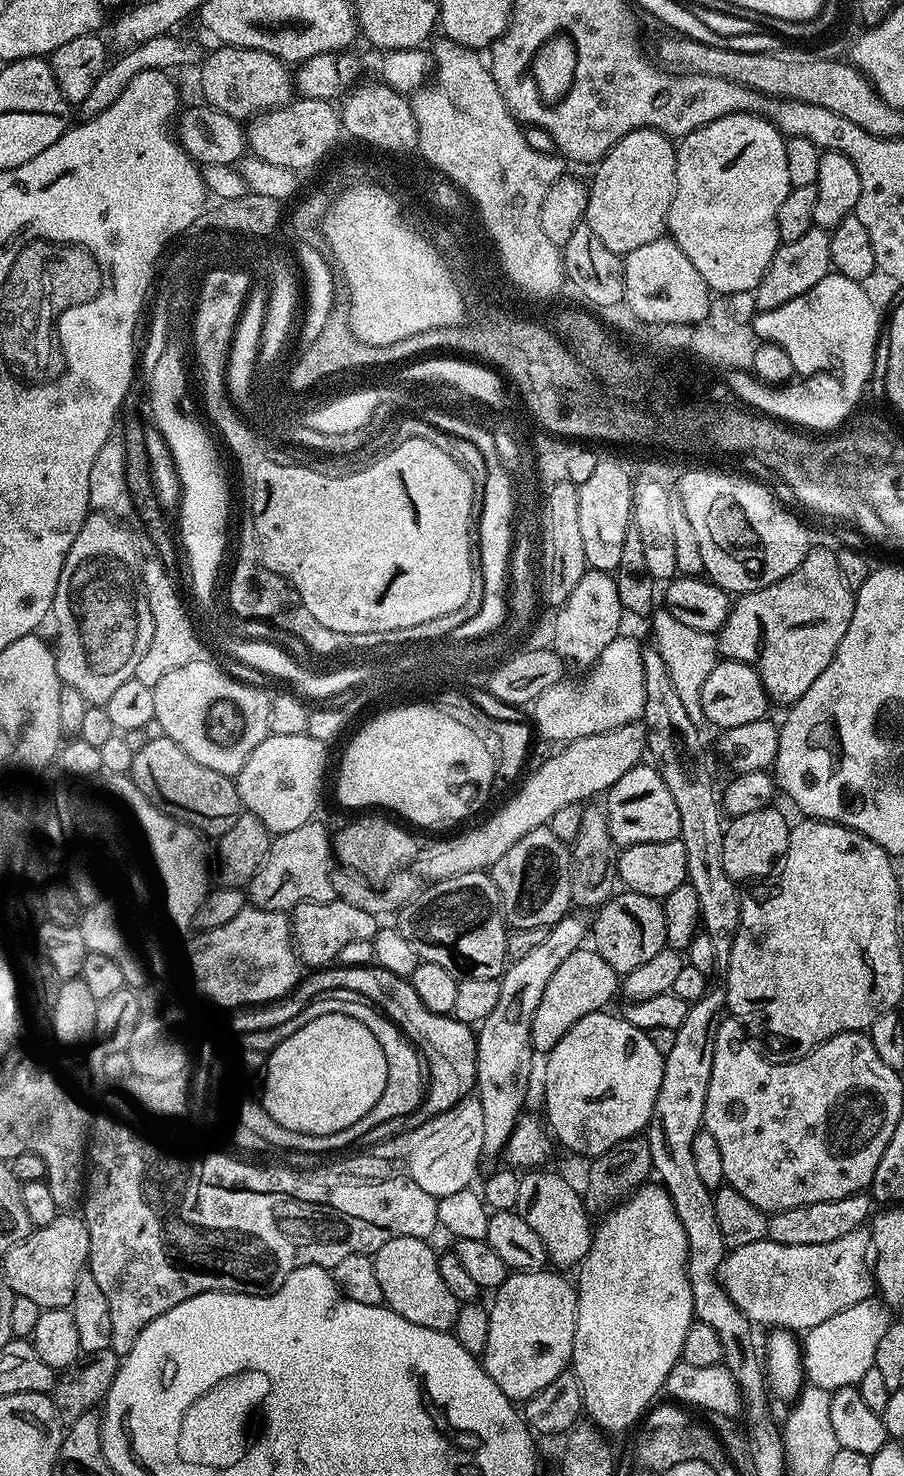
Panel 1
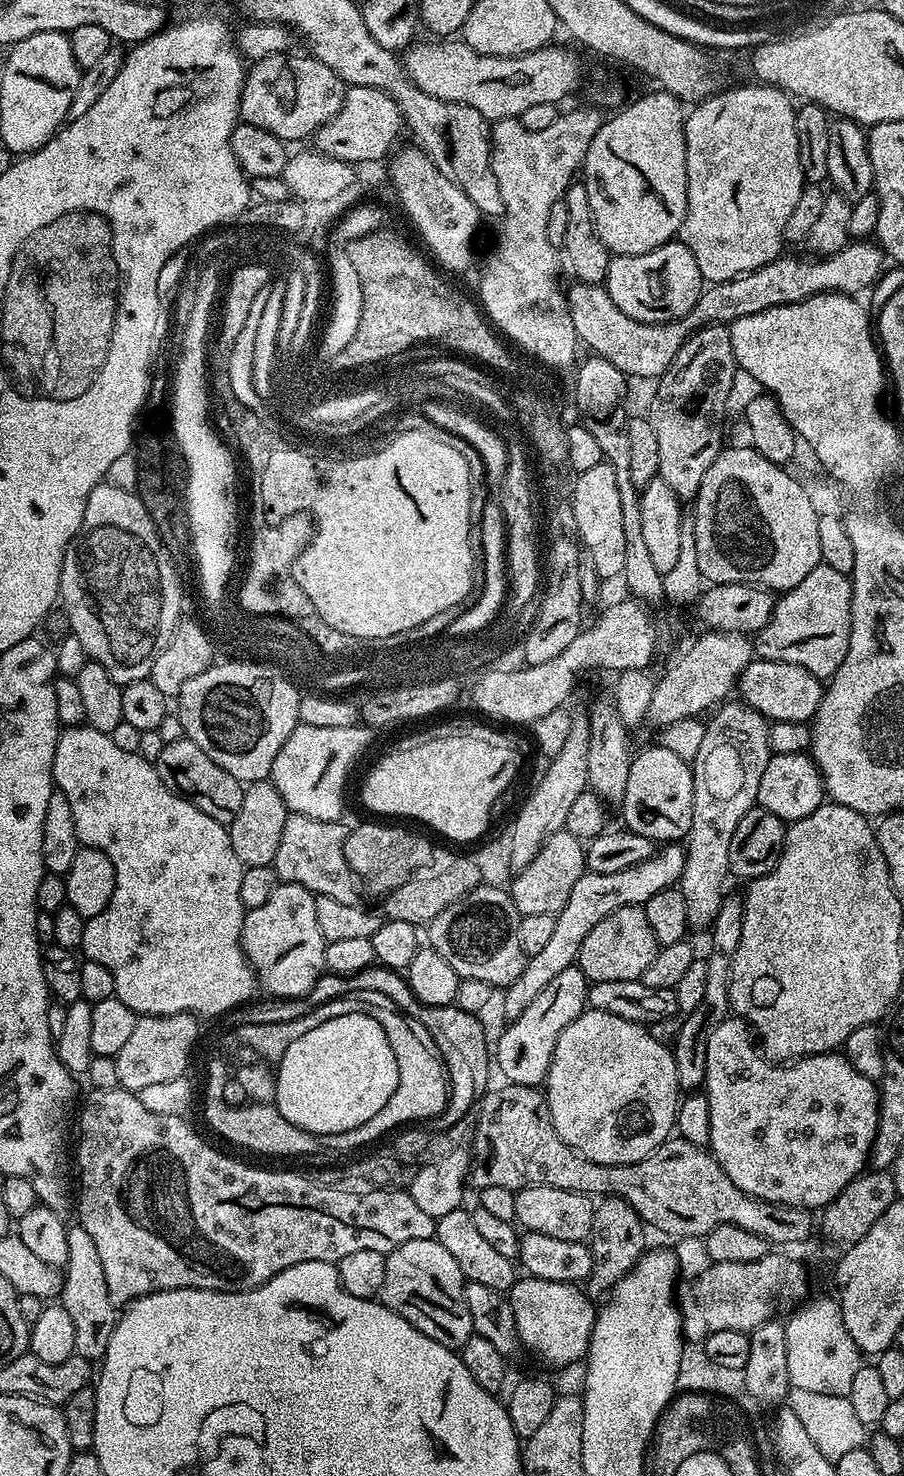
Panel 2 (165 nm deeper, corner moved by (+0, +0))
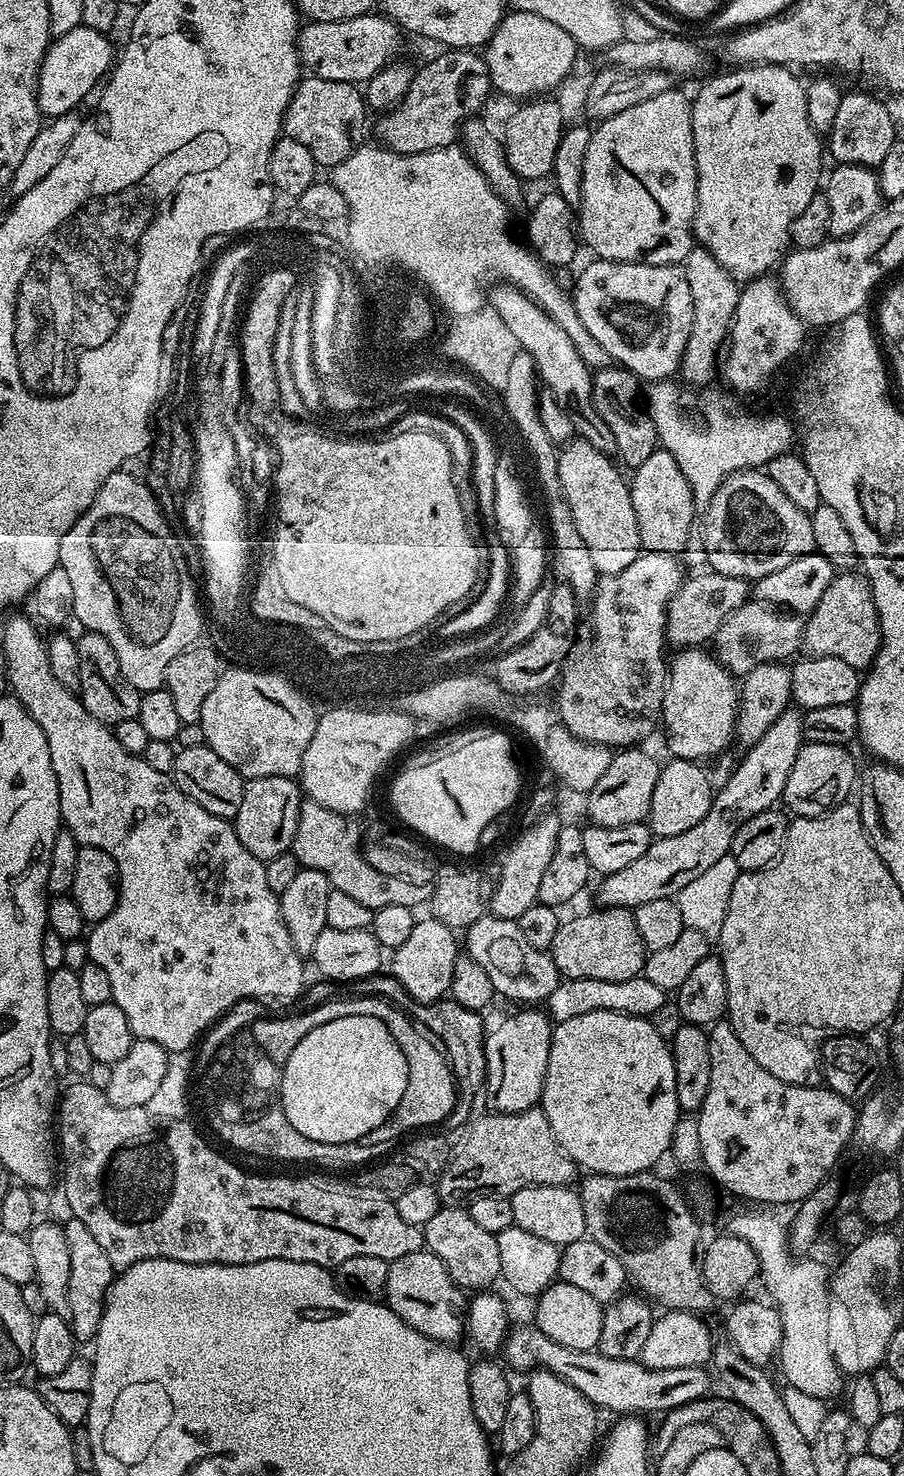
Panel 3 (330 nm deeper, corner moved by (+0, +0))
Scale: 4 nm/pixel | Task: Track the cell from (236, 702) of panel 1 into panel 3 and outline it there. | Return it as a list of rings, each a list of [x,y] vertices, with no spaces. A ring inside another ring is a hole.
[[[232,666],[227,670],[221,671],[218,682],[214,686],[214,690],[210,690],[209,697],[206,702],[202,702],[202,714],[200,715],[200,723],[198,731],[201,732],[203,743],[214,750],[214,754],[218,754],[218,758],[222,758],[226,762],[230,762],[230,766],[234,766],[234,770],[238,770],[240,775],[248,780],[257,780],[263,776],[291,776],[295,777],[299,773],[302,766],[302,754],[306,754],[306,746],[310,746],[310,738],[314,738],[314,730],[316,729],[316,721],[318,719],[317,709],[312,709],[313,701],[300,689],[296,688],[288,678],[277,674],[272,670],[253,670],[243,668],[241,666]]]

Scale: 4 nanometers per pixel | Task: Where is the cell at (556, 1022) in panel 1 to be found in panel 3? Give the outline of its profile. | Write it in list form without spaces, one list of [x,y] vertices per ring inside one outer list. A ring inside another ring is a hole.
[[[516,1010],[513,1016],[508,1016],[496,1029],[487,1033],[484,1042],[484,1053],[486,1054],[486,1070],[488,1071],[486,1077],[486,1096],[488,1092],[488,1108],[493,1112],[521,1112],[522,1110],[530,1110],[540,1104],[540,1095],[544,1093],[544,1083],[546,1082],[546,1066],[550,1058],[550,1042],[552,1041],[552,1030],[554,1027],[553,1021],[549,1019],[543,1011],[540,1010]]]

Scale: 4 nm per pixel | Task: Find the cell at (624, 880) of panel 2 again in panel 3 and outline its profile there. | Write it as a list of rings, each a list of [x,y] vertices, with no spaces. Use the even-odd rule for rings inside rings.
[[[788,707],[762,734],[758,743],[751,745],[740,760],[740,765],[732,772],[732,777],[724,785],[715,789],[710,810],[702,822],[682,830],[682,834],[661,836],[653,839],[650,850],[637,858],[633,864],[603,877],[596,892],[596,904],[601,908],[631,908],[635,910],[642,902],[654,902],[657,898],[671,900],[684,886],[709,870],[714,862],[732,851],[734,834],[754,814],[762,814],[775,809],[781,803],[786,788],[786,778],[790,778],[790,769],[798,750],[805,744],[804,718],[795,707]]]

